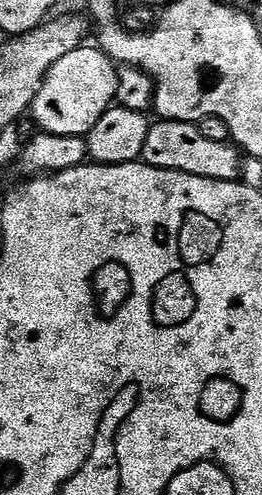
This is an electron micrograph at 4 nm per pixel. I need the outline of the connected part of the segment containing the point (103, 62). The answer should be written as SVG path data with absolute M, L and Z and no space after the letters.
M83 47L64 55L42 80L32 106L32 117L41 132L86 137L116 101L119 66L101 48Z

